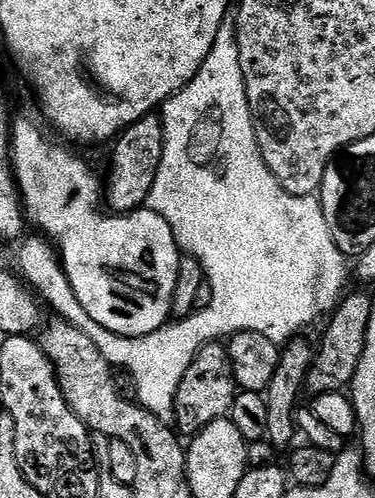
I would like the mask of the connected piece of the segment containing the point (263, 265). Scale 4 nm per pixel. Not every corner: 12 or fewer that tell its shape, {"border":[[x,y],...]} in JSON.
{"border":[[232,24],[165,102],[149,201],[209,306],[116,337],[54,246],[28,284],[175,413],[203,346],[305,329],[343,254],[265,166]]}

